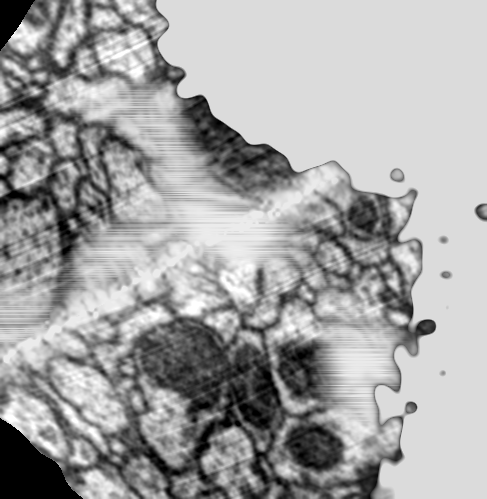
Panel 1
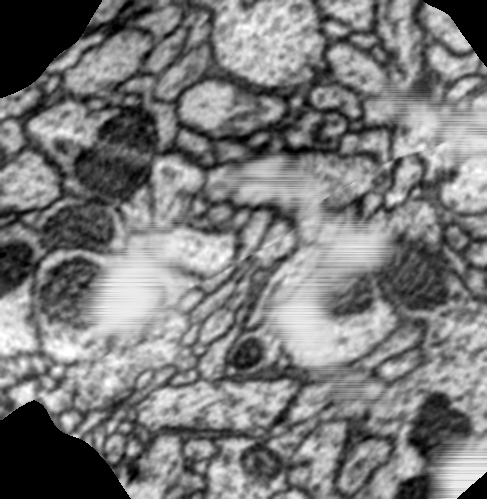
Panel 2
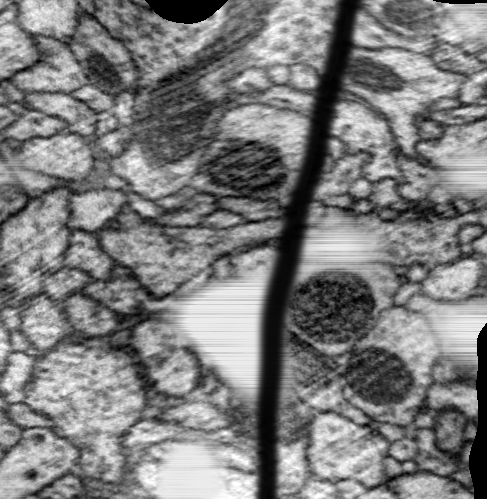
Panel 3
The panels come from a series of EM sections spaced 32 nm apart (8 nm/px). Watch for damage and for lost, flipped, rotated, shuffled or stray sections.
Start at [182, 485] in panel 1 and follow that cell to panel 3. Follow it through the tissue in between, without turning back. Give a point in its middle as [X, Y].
[319, 496]

